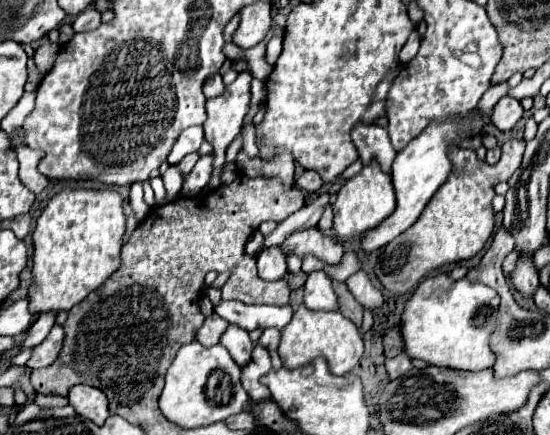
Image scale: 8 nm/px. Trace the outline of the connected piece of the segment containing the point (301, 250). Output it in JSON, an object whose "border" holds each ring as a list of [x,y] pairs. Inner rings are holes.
{"border":[[[310,228],[304,230],[300,234],[292,234],[288,236],[282,244],[280,250],[290,256],[296,254],[298,258],[306,258],[306,256],[316,256],[318,260],[322,260],[324,264],[336,266],[342,260],[342,244],[336,242],[332,236],[322,234],[318,228]]]}

